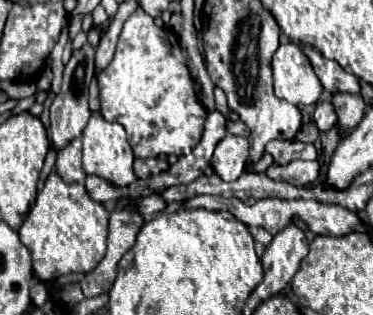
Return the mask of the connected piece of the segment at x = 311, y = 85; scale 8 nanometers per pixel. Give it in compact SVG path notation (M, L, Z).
M293 42L281 44L273 54L271 66L277 98L283 98L295 106L309 106L319 100L323 86L301 46Z

